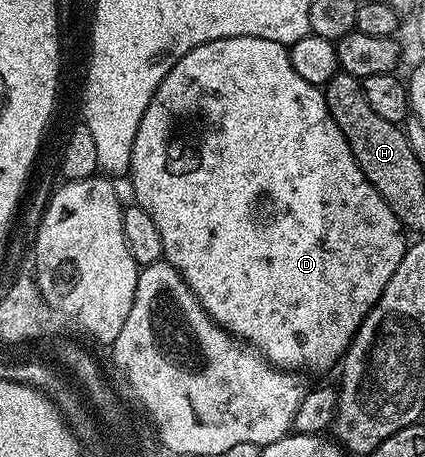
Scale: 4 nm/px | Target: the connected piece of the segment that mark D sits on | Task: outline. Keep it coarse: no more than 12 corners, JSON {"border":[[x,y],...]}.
{"border":[[286,44],[188,51],[127,182],[282,371],[334,370],[405,256]]}

